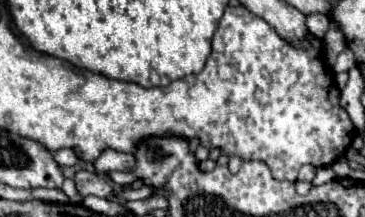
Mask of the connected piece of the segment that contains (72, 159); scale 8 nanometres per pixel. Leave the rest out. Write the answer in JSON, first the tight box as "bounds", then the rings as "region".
{"bounds":[52,150,78,166],"region":[[[56,150],[52,156],[60,166],[74,166],[78,162],[78,156],[72,150]]]}

